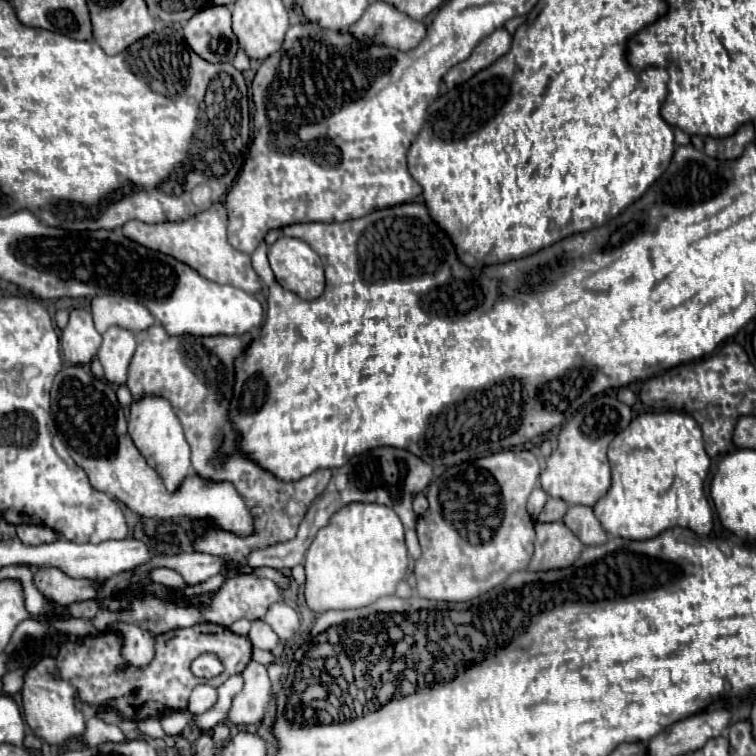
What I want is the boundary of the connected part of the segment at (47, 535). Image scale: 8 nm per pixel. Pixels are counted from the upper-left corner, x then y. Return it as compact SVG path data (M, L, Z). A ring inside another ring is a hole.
M18 526L18 534L24 536L26 534L26 546L40 546L40 544L50 544L50 542L56 542L60 540L60 536L52 530L52 528L46 528L46 526Z

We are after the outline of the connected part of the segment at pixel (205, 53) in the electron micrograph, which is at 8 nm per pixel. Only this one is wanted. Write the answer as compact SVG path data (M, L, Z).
M212 6L194 14L184 26L184 38L200 58L212 64L232 62L238 50L226 6Z

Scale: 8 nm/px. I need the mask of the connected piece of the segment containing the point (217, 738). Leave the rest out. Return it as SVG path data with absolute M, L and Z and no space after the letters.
M226 722L218 724L213 728L212 738L214 740L217 749L222 748L223 743L225 742L229 734L230 734L230 726Z

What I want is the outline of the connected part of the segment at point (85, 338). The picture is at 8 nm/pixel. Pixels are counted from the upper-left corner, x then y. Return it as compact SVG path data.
M72 310L70 320L60 336L64 358L72 364L90 364L96 356L102 336L94 328L92 316L84 310Z

